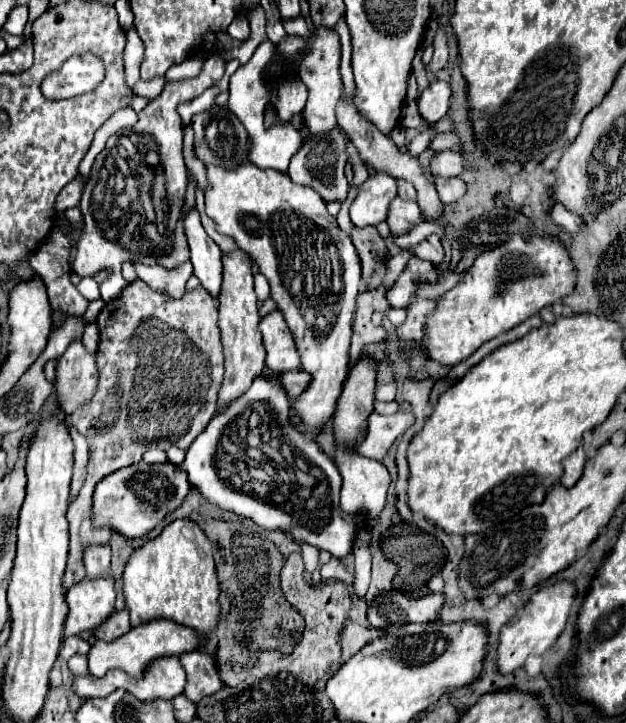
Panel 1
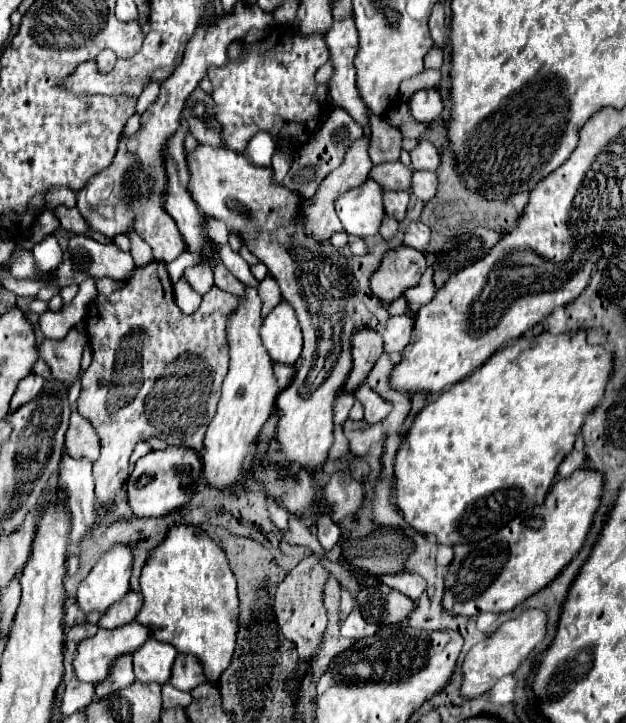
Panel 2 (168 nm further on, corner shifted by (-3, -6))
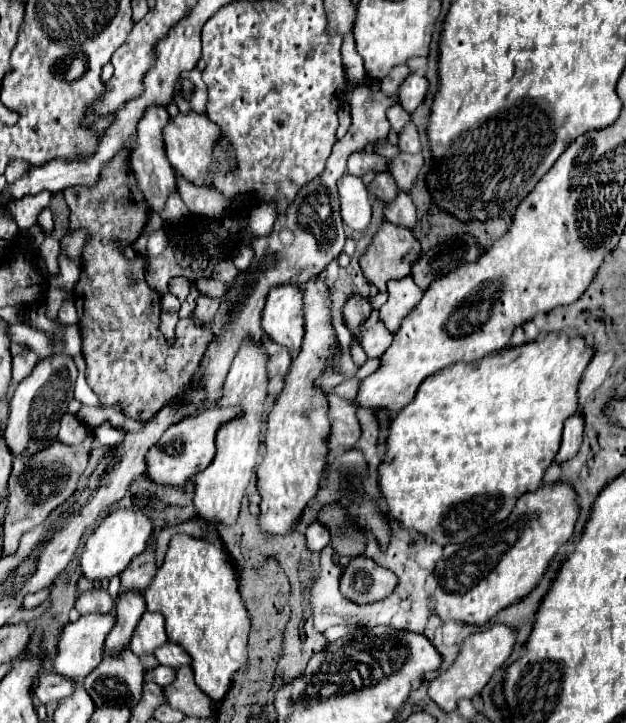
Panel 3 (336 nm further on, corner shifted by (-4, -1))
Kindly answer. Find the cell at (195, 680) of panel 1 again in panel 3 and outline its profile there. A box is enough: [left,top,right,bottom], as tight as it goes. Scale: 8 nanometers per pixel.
[154,641,192,669]

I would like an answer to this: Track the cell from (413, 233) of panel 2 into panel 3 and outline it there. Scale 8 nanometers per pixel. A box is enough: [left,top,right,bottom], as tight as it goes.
[384,191,418,229]

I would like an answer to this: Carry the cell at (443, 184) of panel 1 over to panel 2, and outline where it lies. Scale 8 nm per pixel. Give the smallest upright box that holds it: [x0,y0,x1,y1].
[409,170,437,202]

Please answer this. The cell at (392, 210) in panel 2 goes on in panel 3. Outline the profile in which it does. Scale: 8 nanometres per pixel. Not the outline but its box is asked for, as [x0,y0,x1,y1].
[372,173,398,203]

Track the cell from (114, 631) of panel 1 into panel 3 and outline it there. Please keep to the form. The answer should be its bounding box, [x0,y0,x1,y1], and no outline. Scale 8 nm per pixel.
[120,541,156,591]

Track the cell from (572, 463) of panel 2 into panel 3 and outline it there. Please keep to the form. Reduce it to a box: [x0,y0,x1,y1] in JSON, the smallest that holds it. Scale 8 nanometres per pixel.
[554,413,584,463]

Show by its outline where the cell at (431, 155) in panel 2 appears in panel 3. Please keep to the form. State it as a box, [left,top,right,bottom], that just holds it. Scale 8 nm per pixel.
[398,123,422,155]

